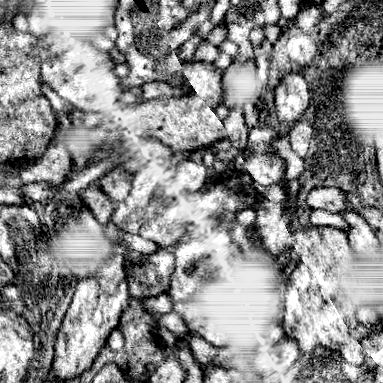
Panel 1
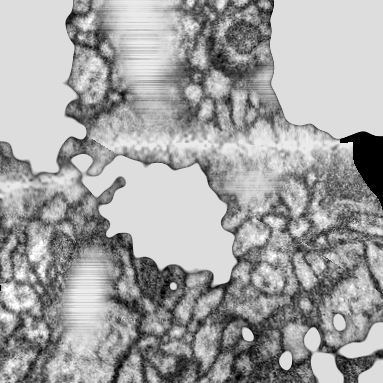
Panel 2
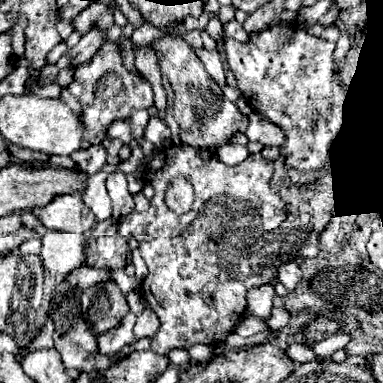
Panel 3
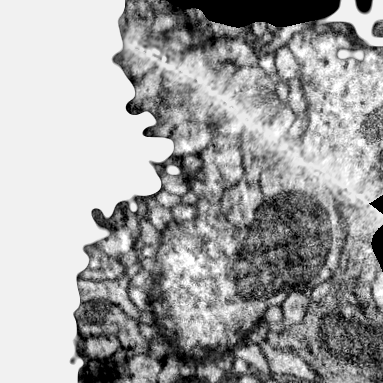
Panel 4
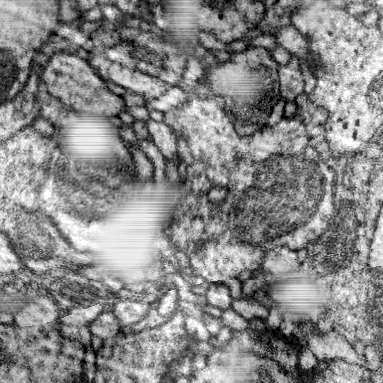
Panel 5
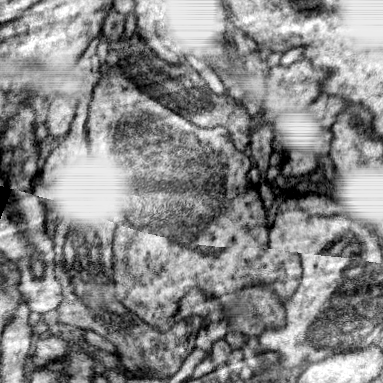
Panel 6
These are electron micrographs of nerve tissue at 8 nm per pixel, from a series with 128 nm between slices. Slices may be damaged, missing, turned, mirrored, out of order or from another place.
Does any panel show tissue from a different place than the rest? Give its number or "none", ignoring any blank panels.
6

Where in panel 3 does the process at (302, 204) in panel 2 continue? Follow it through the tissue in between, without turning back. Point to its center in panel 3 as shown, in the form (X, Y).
(290, 275)

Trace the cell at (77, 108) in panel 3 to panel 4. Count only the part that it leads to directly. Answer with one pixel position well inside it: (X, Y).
(191, 138)

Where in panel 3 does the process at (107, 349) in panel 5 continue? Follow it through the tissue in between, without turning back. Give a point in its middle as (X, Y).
(125, 380)

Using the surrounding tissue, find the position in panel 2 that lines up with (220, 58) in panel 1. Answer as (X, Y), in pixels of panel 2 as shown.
(220, 83)

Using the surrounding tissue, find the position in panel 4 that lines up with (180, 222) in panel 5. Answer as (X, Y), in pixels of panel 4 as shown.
(183, 249)

